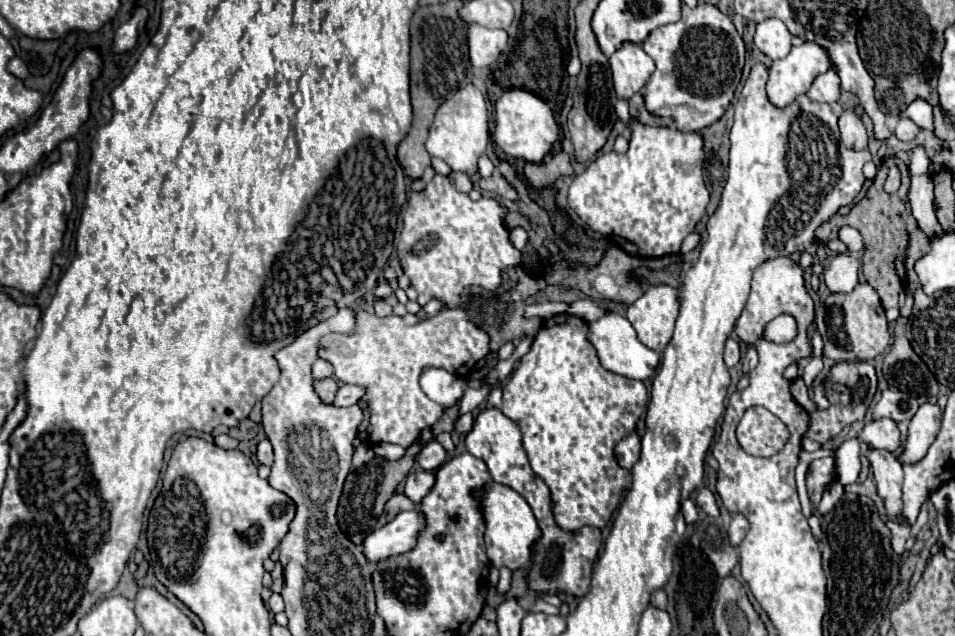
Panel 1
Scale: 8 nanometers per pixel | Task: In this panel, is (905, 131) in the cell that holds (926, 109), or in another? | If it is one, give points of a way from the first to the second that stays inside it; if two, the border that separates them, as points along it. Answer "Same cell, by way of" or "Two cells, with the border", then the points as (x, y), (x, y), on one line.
Two cells, with the border (898, 118), (910, 118), (913, 122), (915, 122), (915, 124), (917, 124), (917, 126), (919, 126), (920, 129)

